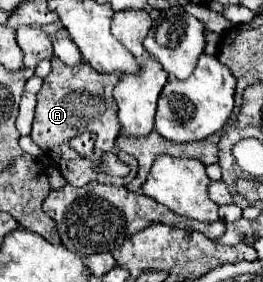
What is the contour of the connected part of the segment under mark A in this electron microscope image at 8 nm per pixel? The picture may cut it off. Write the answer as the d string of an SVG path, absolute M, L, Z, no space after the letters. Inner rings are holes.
M53 57L53 69L43 79L43 87L37 97L35 107L35 119L33 119L33 131L31 139L43 149L43 153L53 159L53 163L59 167L67 183L75 187L83 187L91 181L99 183L111 183L111 185L127 185L137 175L137 165L129 165L131 173L127 177L109 177L109 175L91 175L91 165L95 165L103 153L113 151L117 153L115 139L121 133L121 123L117 119L117 103L113 99L113 87L119 81L117 73L99 73L89 67L89 63L79 63L77 67L69 67ZM81 133L95 133L95 155L93 157L81 157L77 151L71 149L69 141Z

